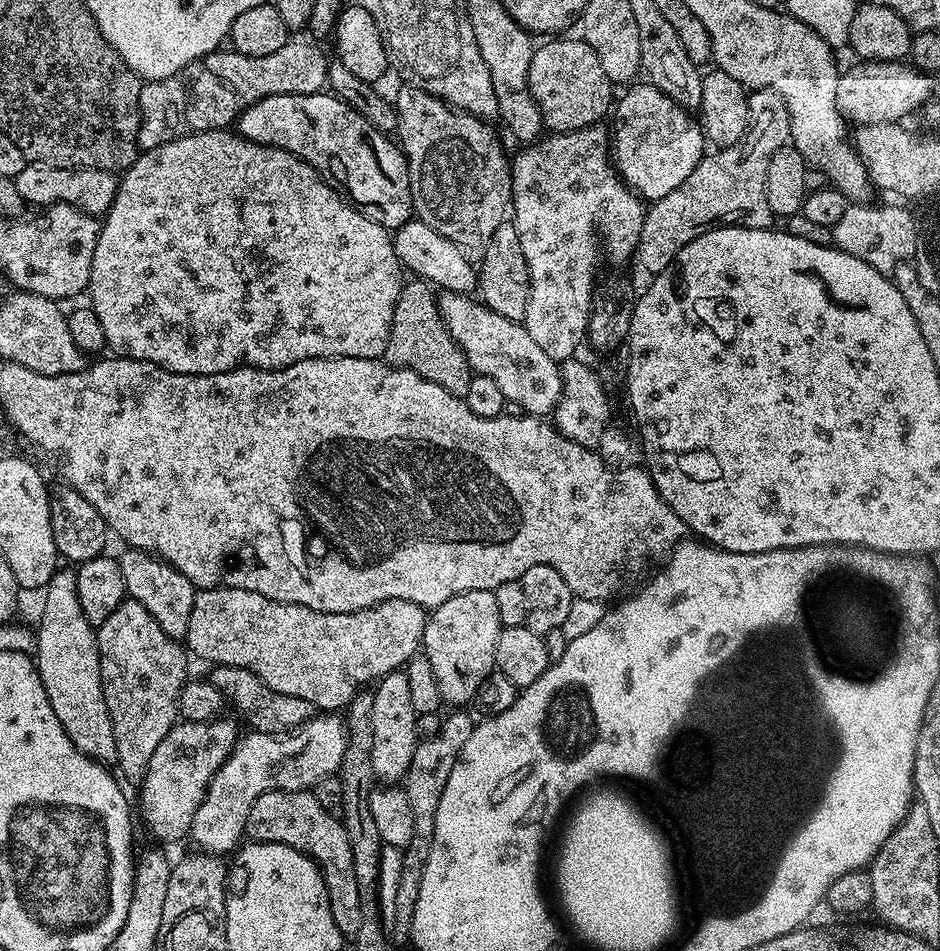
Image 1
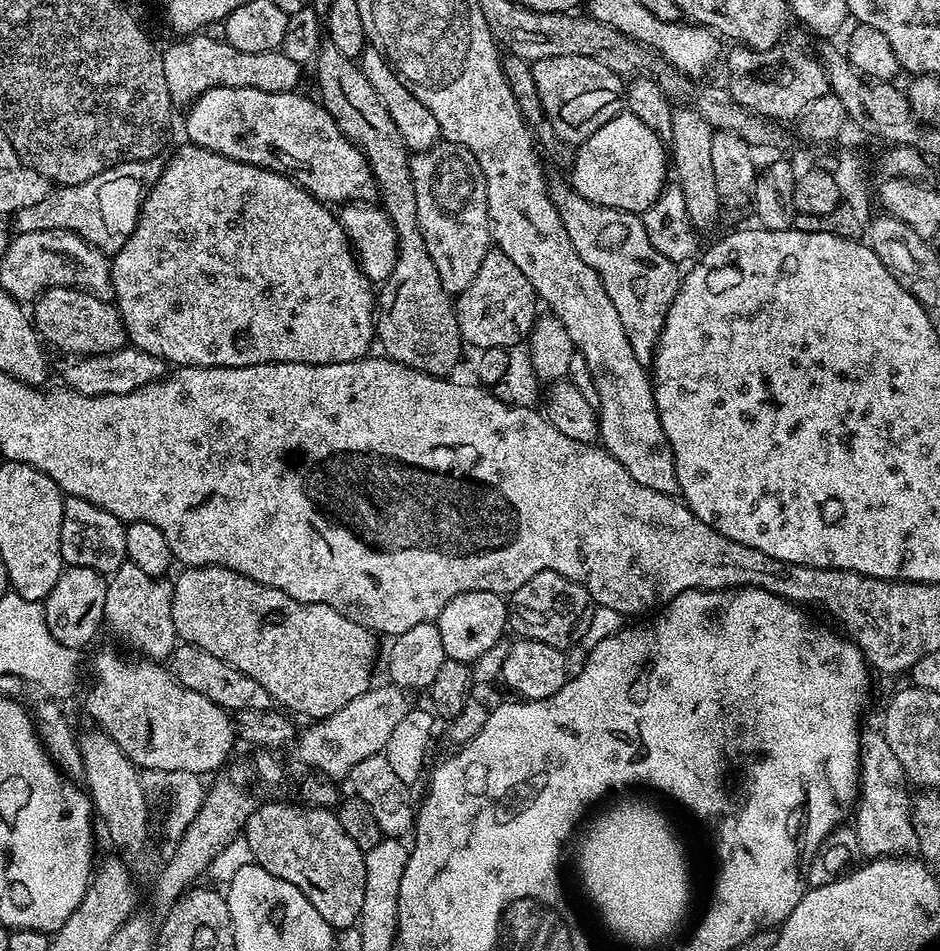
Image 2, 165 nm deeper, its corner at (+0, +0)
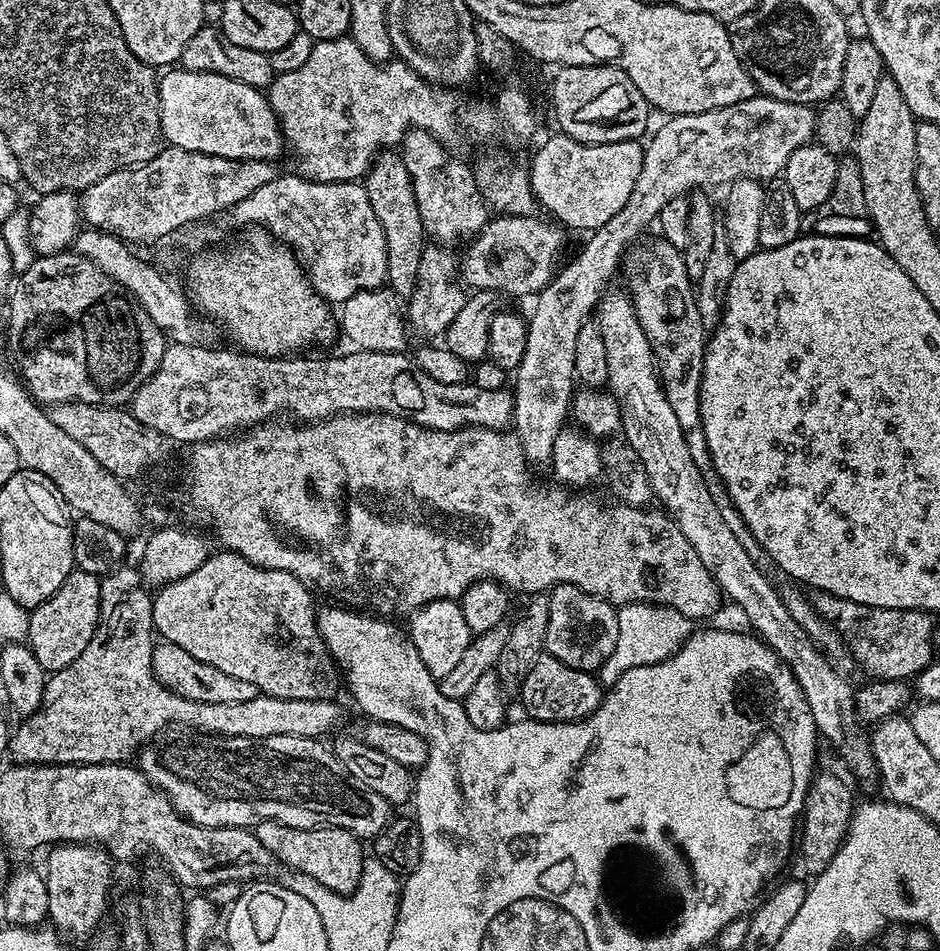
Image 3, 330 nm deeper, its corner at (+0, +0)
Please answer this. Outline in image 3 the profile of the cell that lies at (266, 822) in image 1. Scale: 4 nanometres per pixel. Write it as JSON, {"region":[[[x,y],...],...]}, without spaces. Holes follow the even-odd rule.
{"region":[[[267,820],[257,824],[254,831],[258,842],[262,842],[262,846],[266,846],[266,850],[270,850],[282,863],[308,874],[326,889],[345,896],[358,886],[366,850],[360,837],[350,830],[327,826],[295,828],[277,820]]]}

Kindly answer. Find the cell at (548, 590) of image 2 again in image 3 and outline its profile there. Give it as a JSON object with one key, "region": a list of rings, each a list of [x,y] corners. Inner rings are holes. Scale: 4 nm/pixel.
{"region":[[[573,584],[555,585],[547,598],[550,622],[546,622],[544,652],[558,658],[558,662],[566,662],[566,666],[574,666],[574,670],[599,673],[610,654],[614,654],[614,642],[618,642],[616,608]]]}

